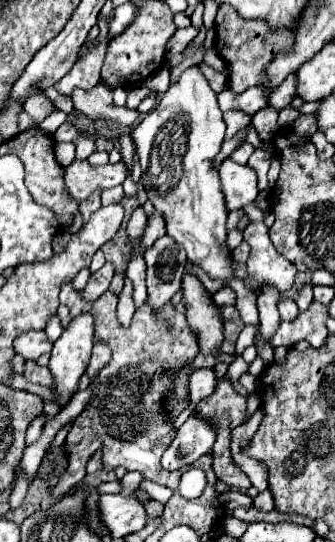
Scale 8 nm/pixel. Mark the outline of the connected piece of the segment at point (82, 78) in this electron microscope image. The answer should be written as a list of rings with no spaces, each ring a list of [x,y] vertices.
[[[106,37],[98,43],[92,43],[86,53],[74,63],[74,67],[70,69],[70,73],[66,77],[62,77],[54,89],[60,93],[60,95],[66,95],[66,97],[72,97],[72,91],[74,89],[84,89],[84,91],[90,91],[92,87],[98,85],[100,81],[100,67],[102,67],[102,61],[104,61],[104,55],[106,55],[106,47],[110,43],[112,37]]]

